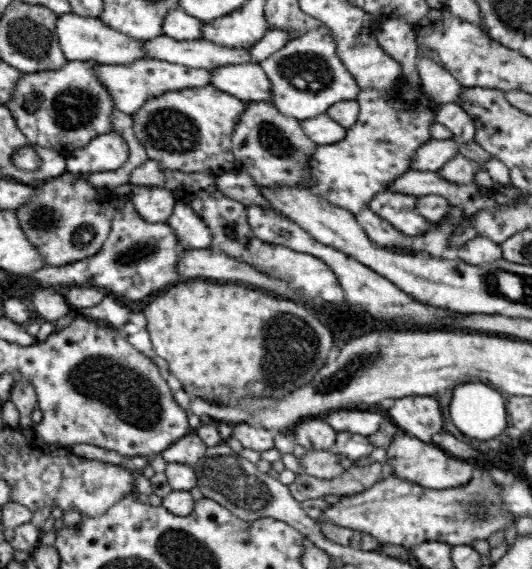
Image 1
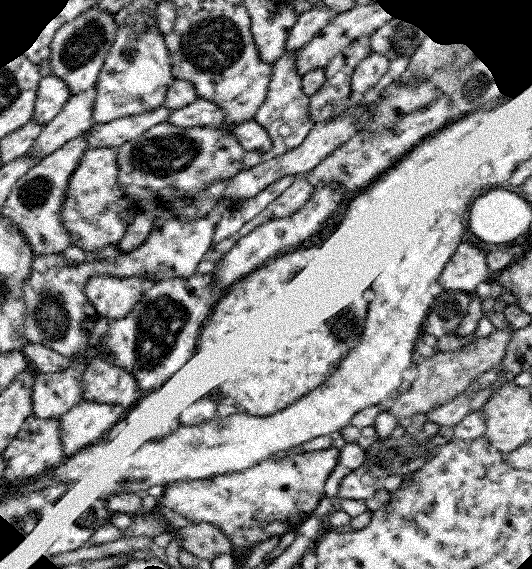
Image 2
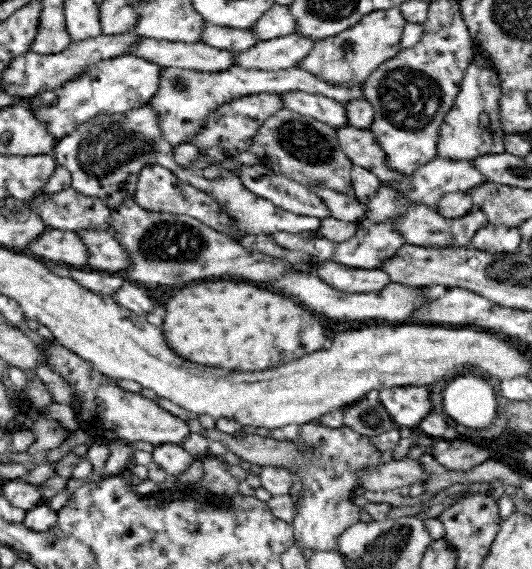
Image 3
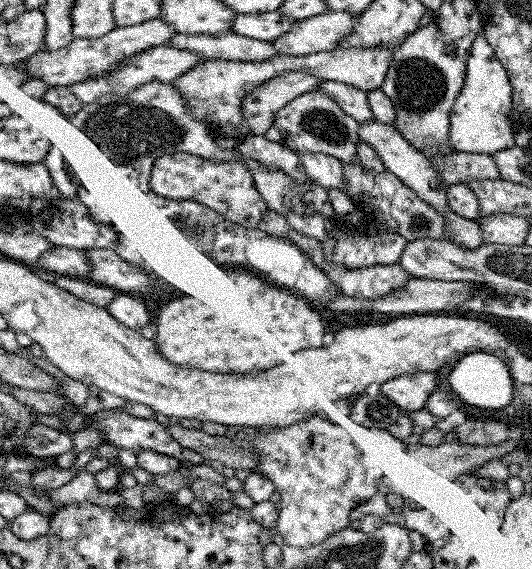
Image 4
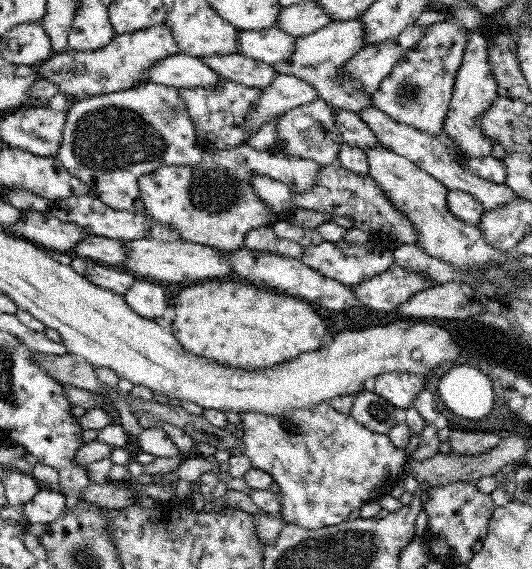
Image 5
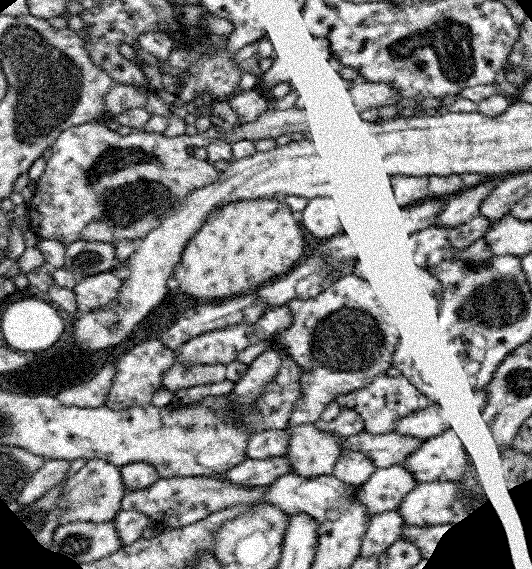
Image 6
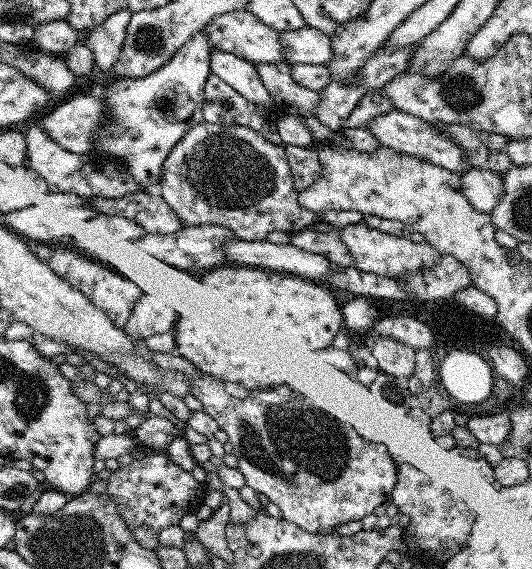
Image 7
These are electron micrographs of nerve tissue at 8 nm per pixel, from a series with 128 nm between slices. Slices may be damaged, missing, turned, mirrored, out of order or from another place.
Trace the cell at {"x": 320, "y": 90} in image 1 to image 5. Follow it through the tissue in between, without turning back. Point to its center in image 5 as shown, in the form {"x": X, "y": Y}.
{"x": 393, "y": 13}

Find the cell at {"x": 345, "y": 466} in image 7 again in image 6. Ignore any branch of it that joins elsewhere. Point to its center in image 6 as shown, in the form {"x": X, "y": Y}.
{"x": 100, "y": 185}

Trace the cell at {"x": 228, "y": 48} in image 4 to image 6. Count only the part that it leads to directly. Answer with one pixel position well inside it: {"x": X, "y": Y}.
{"x": 389, "y": 449}

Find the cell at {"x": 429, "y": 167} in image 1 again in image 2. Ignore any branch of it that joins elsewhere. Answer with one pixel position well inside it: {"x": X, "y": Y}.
{"x": 273, "y": 17}

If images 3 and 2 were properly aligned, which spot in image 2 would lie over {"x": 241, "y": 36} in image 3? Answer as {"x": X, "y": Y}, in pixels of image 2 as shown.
{"x": 43, "y": 120}

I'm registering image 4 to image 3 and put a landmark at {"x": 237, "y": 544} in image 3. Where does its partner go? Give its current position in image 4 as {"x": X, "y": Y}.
{"x": 229, "y": 553}

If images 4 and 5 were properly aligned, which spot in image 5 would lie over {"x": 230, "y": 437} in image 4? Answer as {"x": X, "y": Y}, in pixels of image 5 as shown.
{"x": 236, "y": 430}

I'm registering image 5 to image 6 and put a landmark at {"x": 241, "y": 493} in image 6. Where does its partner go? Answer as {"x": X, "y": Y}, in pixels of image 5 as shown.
{"x": 397, "y": 129}

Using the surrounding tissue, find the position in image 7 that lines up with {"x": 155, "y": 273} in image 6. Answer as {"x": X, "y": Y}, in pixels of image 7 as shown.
{"x": 349, "y": 345}

